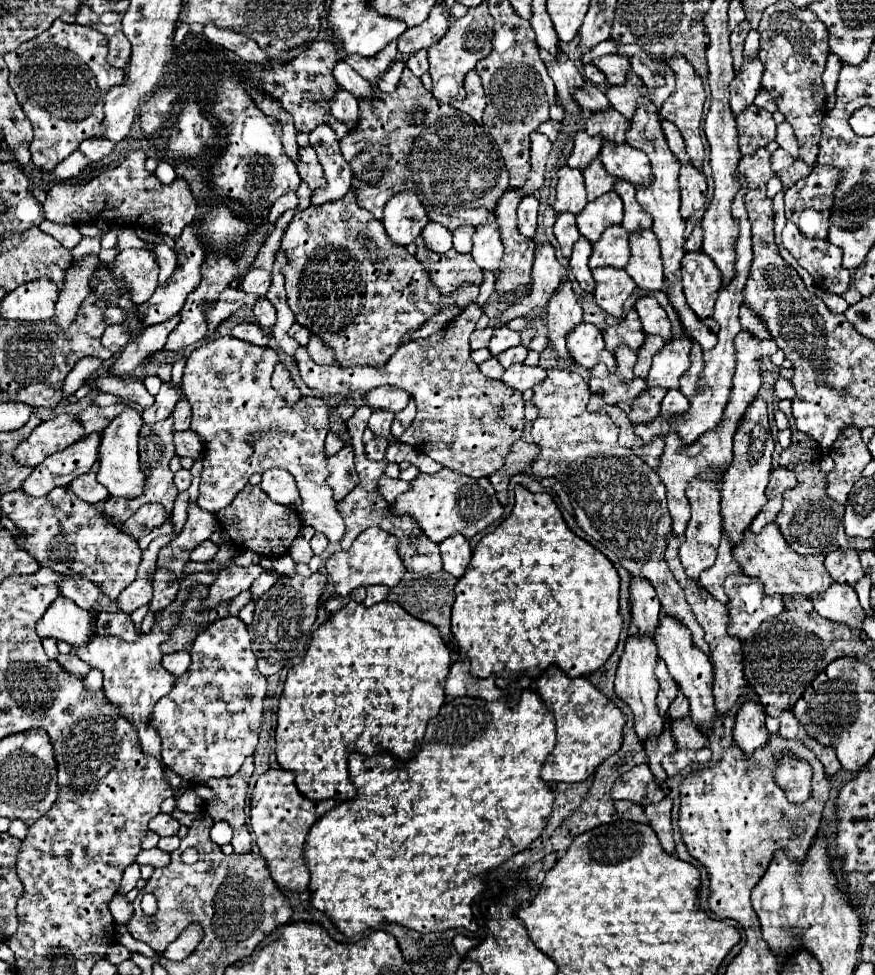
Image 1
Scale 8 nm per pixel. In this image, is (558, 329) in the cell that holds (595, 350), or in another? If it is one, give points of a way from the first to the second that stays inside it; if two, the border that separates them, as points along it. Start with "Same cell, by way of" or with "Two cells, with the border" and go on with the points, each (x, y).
Two cells, with the border (574, 361), (572, 360), (571, 352), (567, 349), (567, 335), (577, 325), (584, 322)

